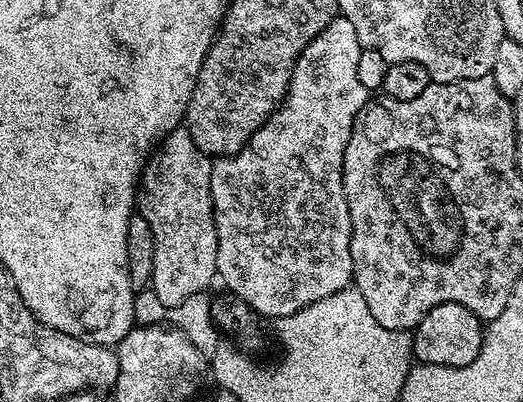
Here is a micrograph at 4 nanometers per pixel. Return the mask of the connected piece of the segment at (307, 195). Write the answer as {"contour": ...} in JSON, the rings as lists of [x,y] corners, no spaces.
{"contour":[[[336,19],[332,21],[321,35],[317,35],[305,47],[303,54],[291,72],[291,81],[287,84],[287,91],[282,105],[267,118],[266,123],[247,140],[247,145],[240,153],[233,157],[218,158],[211,167],[211,198],[215,212],[215,226],[217,227],[217,263],[215,272],[218,280],[228,285],[230,292],[246,303],[252,311],[263,317],[278,319],[288,317],[337,291],[348,288],[352,284],[355,268],[351,258],[351,220],[347,197],[343,193],[343,156],[345,147],[349,143],[351,128],[355,116],[366,107],[369,100],[369,90],[361,87],[357,80],[357,59],[363,49],[357,39],[357,31],[353,31],[353,23]]]}

